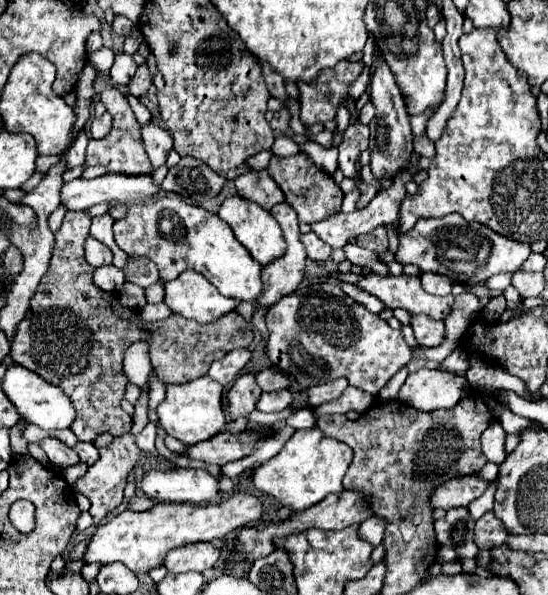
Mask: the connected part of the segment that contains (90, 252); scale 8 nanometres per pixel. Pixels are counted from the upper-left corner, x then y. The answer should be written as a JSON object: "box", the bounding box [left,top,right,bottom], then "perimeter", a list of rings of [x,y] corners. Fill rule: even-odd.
{"box":[85,237,113,267],"perimeter":[[[89,237],[87,243],[85,243],[85,259],[93,267],[103,267],[103,265],[111,265],[113,253],[107,245],[103,245],[101,241]]]}

